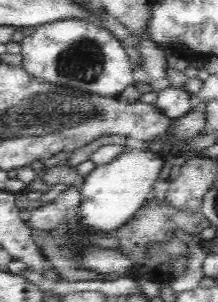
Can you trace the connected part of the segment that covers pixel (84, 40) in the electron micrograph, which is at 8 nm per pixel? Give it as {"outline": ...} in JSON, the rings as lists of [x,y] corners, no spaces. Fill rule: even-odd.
{"outline":[[[72,18],[59,19],[52,23],[36,26],[32,35],[21,37],[22,63],[21,66],[32,76],[46,82],[60,84],[72,88],[84,90],[98,96],[120,96],[120,93],[136,82],[133,78],[135,66],[126,54],[122,43],[112,35],[112,32],[104,29],[100,24],[88,20]]]}

